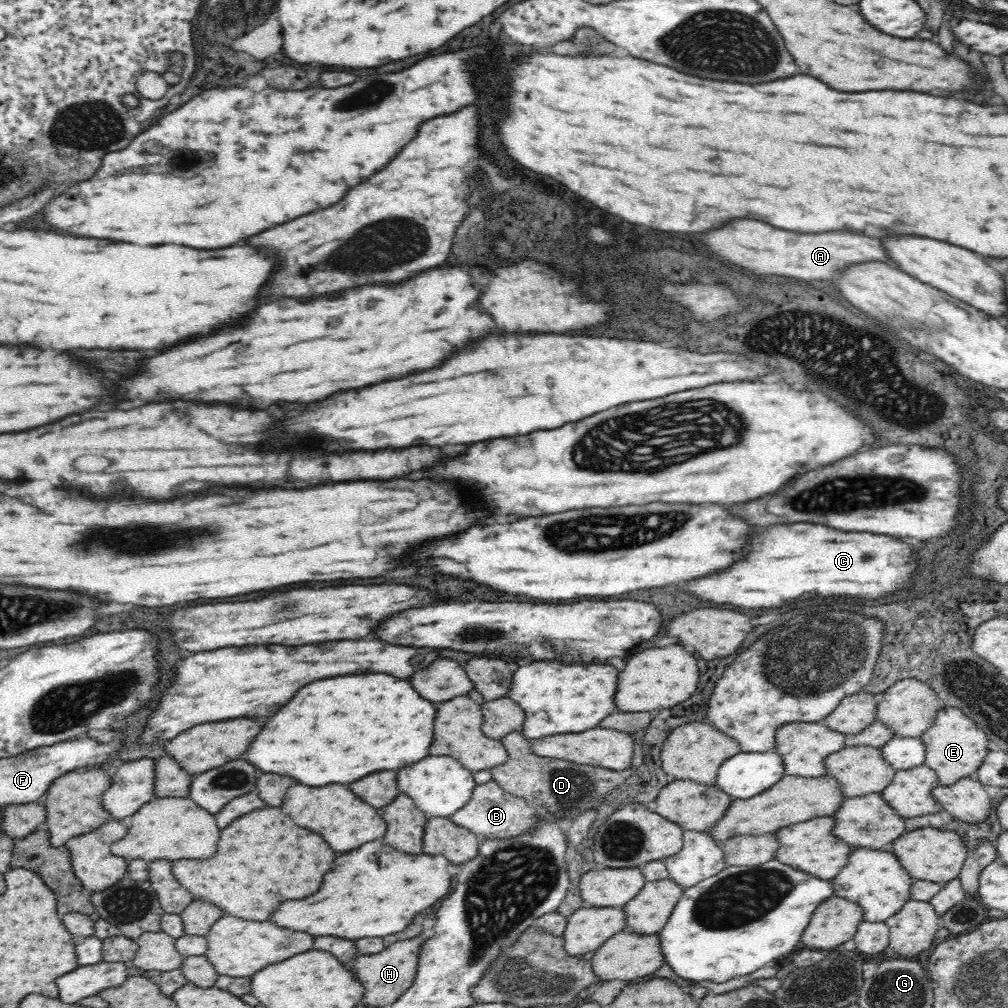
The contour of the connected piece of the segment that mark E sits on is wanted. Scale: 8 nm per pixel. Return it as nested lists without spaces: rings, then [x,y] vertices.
[[[960,708],[940,710],[936,722],[920,737],[926,749],[925,765],[938,775],[942,786],[953,786],[963,778],[972,776],[992,752],[988,735]]]

